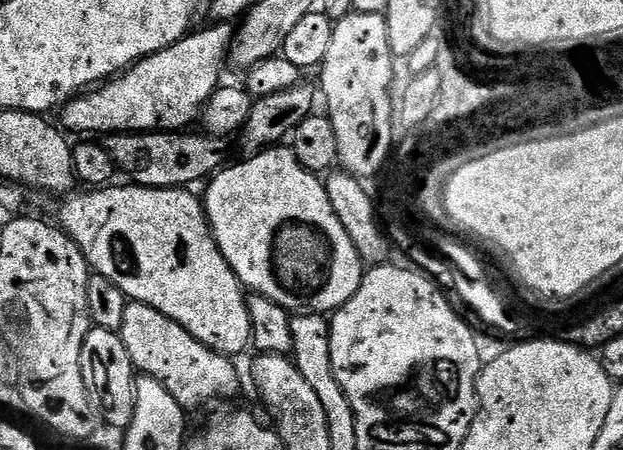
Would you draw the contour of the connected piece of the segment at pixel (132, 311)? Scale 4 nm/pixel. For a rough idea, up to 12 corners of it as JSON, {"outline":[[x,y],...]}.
{"outline":[[147,304],[121,333],[135,373],[187,410],[242,388],[233,359]]}

